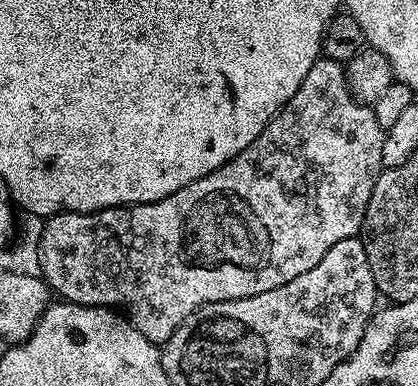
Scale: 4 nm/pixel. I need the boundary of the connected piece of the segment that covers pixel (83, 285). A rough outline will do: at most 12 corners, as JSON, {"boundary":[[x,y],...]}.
{"boundary":[[322,56],[239,155],[57,213],[40,276],[164,343],[356,237],[383,130]]}

